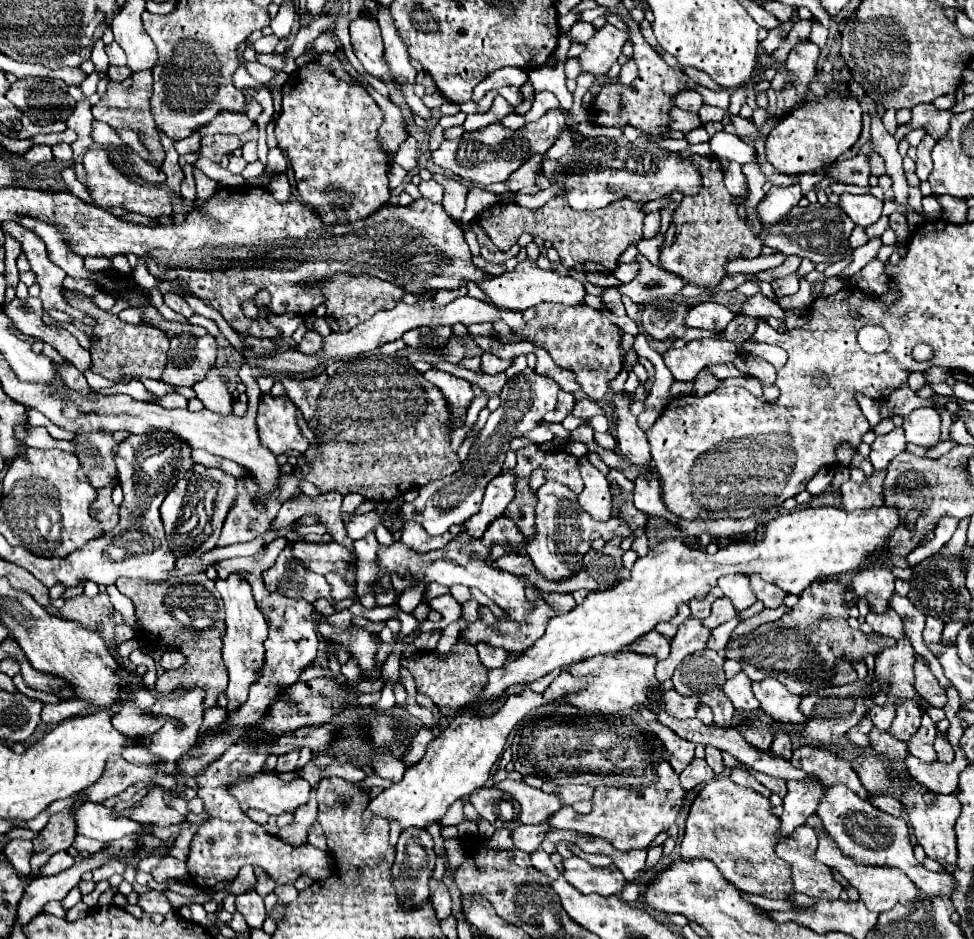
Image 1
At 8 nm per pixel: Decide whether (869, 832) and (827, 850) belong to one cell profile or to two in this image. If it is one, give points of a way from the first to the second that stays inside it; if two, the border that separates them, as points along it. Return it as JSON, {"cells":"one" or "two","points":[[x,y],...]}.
{"cells":"two","points":[[824,830],[843,849],[843,853],[853,857],[855,861],[859,861],[860,864],[888,865],[900,869],[912,880],[919,891]]}

